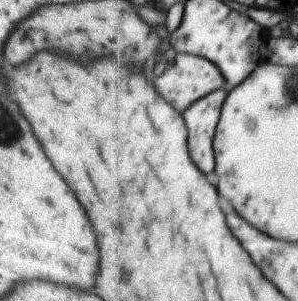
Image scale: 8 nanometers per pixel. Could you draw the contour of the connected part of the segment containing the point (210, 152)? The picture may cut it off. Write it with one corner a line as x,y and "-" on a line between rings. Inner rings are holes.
228,88
219,89
202,98
200,102
194,103
185,113
186,121
189,123
190,147
194,161
208,175
217,171
215,141
228,98

